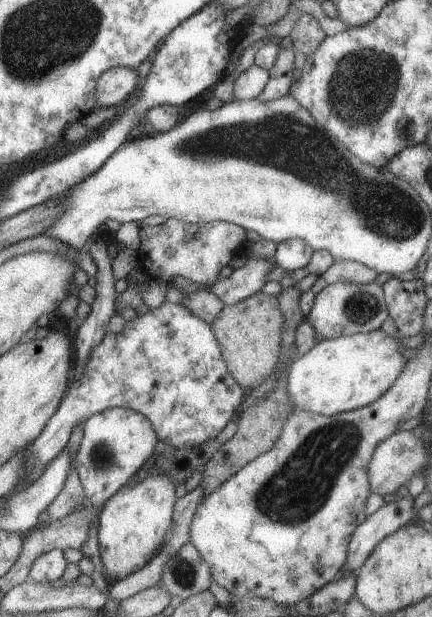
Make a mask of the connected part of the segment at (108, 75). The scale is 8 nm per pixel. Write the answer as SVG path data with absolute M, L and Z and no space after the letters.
M116 67L108 69L97 80L96 98L101 108L119 106L137 90L143 72L136 68Z

